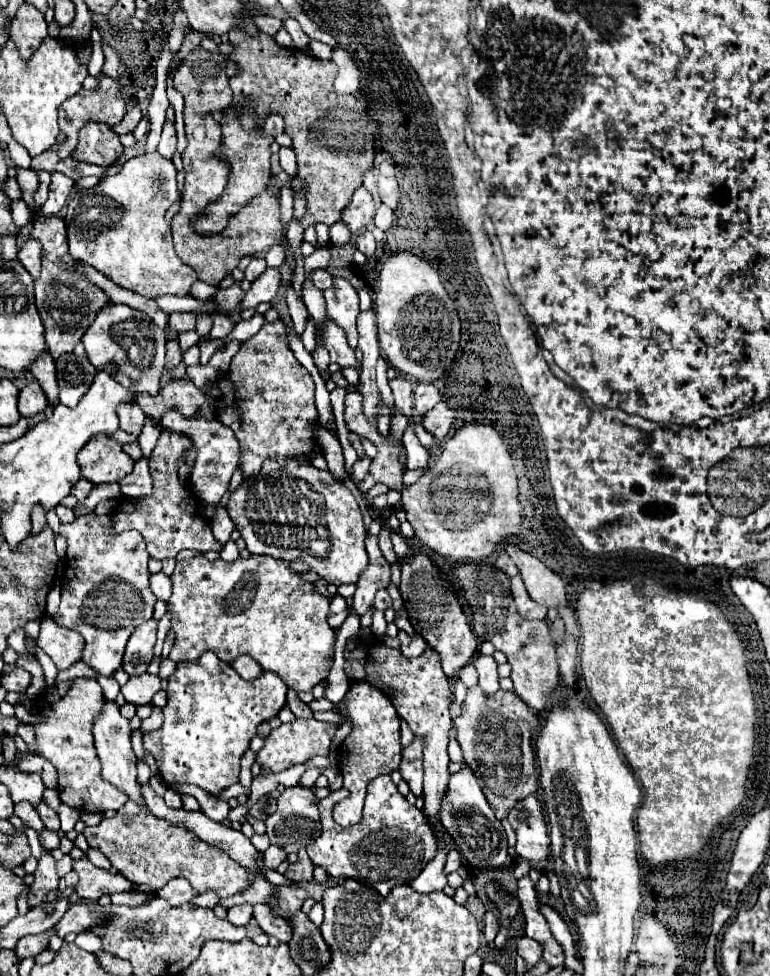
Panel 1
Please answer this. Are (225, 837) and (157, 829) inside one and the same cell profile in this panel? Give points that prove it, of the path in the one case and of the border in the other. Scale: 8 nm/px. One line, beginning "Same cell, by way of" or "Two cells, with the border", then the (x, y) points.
Two cells, with the border (147, 807), (158, 818), (169, 822), (172, 826), (185, 827), (186, 830), (196, 834), (200, 840), (224, 850), (239, 865), (258, 872)

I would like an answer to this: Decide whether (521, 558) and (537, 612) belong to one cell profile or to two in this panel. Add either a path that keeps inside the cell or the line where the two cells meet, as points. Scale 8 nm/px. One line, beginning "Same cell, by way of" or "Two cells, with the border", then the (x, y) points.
Two cells, with the border (519, 573), (520, 576), (522, 576), (522, 580), (524, 581), (527, 593), (536, 602), (538, 602), (539, 605), (547, 606), (549, 609)

